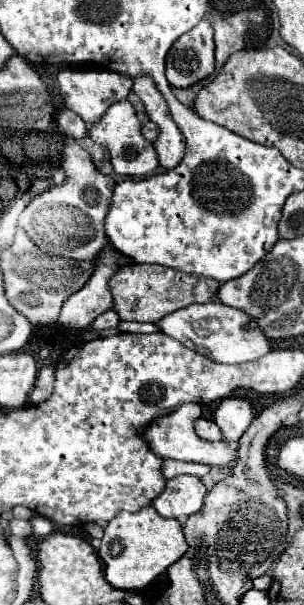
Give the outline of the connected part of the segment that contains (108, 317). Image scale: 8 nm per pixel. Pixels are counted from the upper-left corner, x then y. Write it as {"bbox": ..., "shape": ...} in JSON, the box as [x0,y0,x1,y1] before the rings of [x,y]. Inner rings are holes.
{"bbox":[93,309,119,329],"shape":[[[109,309],[109,311],[101,313],[101,315],[95,319],[93,327],[95,327],[95,329],[113,329],[117,323],[119,323],[119,315],[115,315],[115,309]]]}

